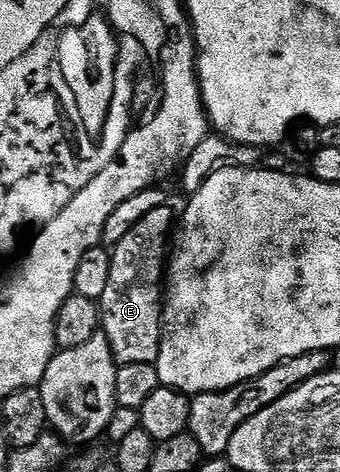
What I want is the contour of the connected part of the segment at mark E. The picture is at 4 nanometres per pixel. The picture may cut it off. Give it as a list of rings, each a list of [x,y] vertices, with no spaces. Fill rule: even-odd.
[[[164,205],[157,209],[149,209],[149,213],[145,213],[145,217],[141,217],[141,221],[137,221],[137,225],[133,225],[125,233],[125,237],[121,237],[121,241],[117,241],[111,248],[111,264],[109,265],[109,281],[105,281],[105,293],[97,301],[99,304],[99,321],[101,324],[101,333],[109,341],[111,352],[115,358],[116,364],[119,365],[145,365],[146,363],[156,363],[159,359],[159,341],[163,338],[163,304],[164,304],[164,288],[159,288],[159,282],[165,279],[165,260],[169,255],[169,239],[167,243],[167,234],[172,234],[173,224],[176,222],[177,215],[169,209],[170,206]]]

